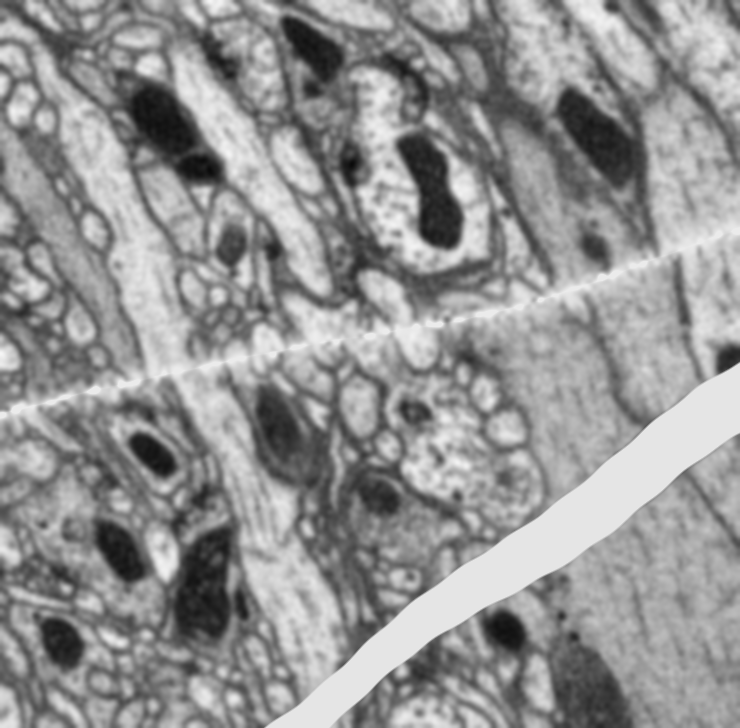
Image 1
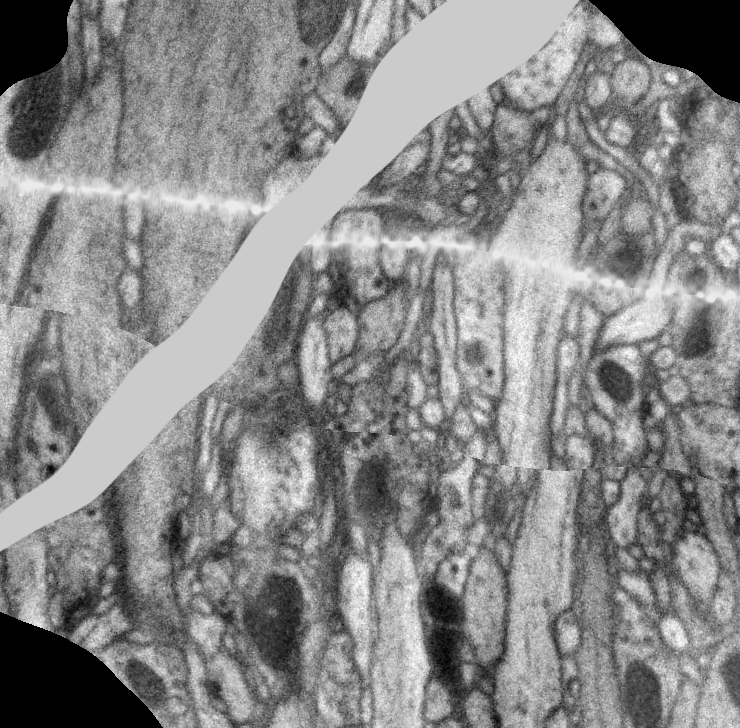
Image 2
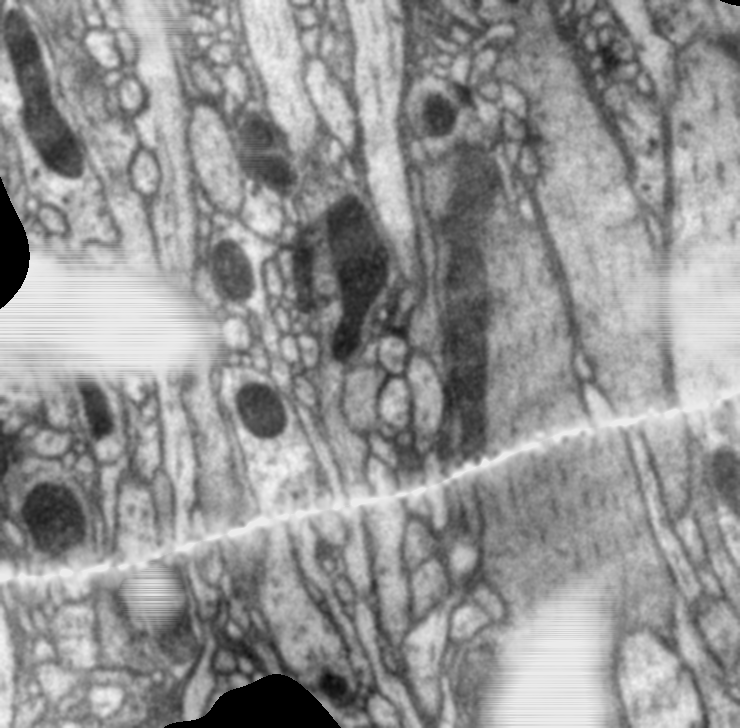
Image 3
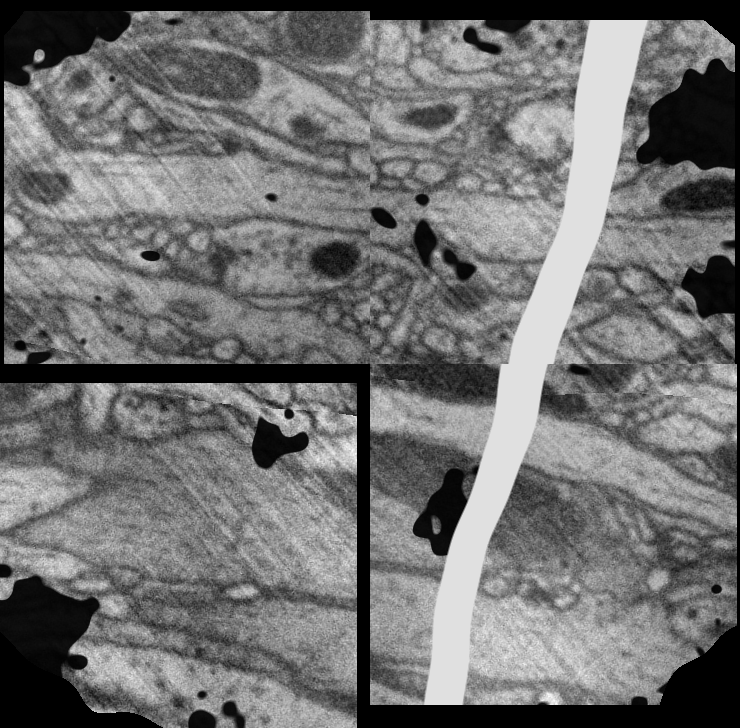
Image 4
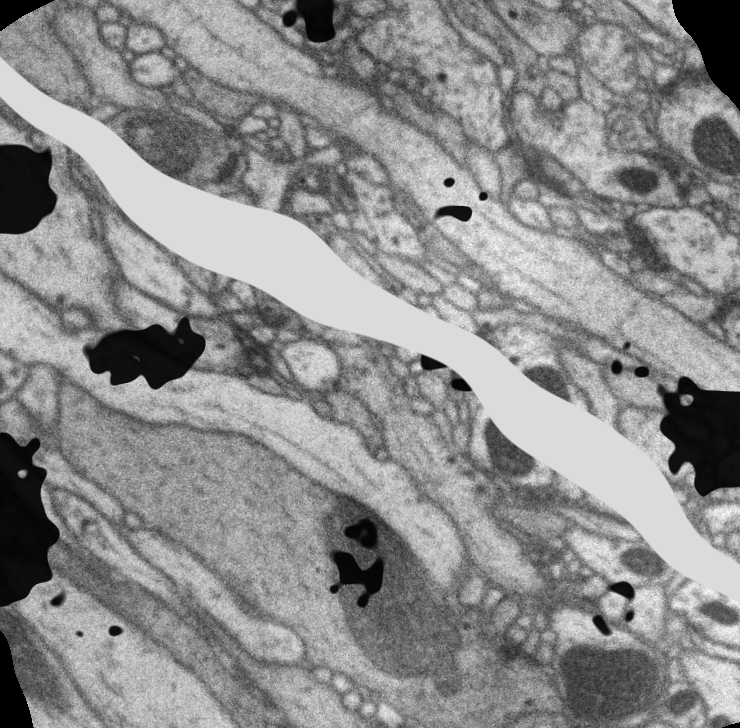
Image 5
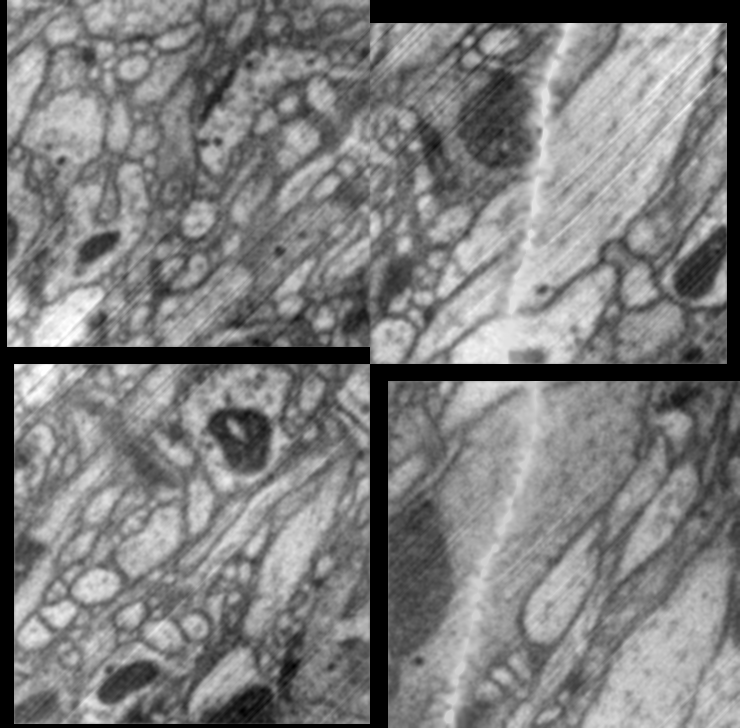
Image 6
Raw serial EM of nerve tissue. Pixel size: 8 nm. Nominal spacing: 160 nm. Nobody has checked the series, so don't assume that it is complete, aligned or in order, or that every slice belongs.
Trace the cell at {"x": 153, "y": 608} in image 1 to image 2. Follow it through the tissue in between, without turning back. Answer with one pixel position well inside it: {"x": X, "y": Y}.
{"x": 712, "y": 340}

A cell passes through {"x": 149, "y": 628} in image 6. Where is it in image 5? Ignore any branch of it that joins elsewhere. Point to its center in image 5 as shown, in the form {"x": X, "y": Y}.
{"x": 647, "y": 613}

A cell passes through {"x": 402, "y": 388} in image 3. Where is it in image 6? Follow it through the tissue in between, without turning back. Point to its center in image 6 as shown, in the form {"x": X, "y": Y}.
{"x": 388, "y": 343}

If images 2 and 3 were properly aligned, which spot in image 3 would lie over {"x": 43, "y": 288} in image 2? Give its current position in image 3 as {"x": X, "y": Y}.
{"x": 651, "y": 323}

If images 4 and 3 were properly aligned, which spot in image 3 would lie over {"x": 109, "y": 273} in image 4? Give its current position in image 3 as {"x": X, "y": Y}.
{"x": 387, "y": 601}

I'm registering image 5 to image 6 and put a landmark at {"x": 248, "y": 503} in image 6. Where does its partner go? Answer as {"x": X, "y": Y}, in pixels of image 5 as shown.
{"x": 526, "y": 498}

